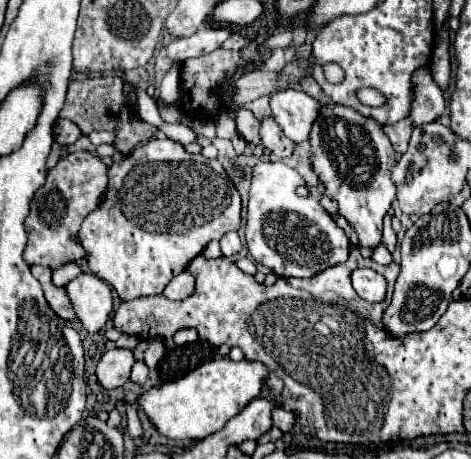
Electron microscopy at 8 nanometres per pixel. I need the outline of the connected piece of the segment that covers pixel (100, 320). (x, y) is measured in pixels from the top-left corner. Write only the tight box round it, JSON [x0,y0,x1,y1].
[66,273,114,333]

